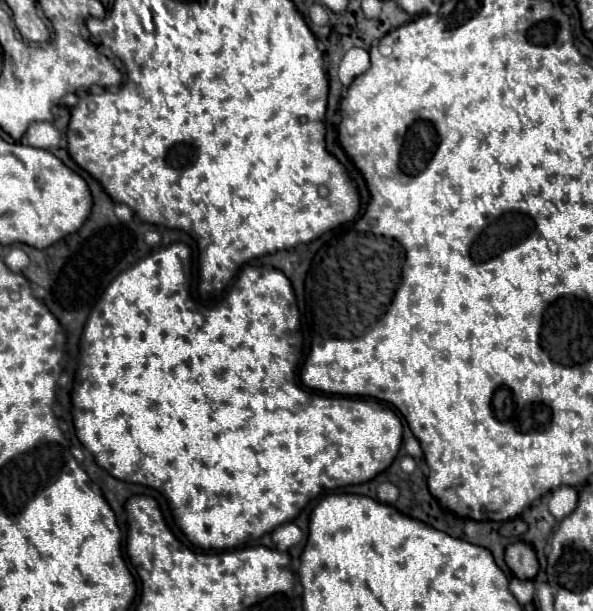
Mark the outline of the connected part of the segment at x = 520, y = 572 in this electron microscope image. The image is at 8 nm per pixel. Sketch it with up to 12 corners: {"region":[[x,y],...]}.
{"region":[[523,541],[507,547],[505,563],[517,579],[533,579],[539,563]]}

